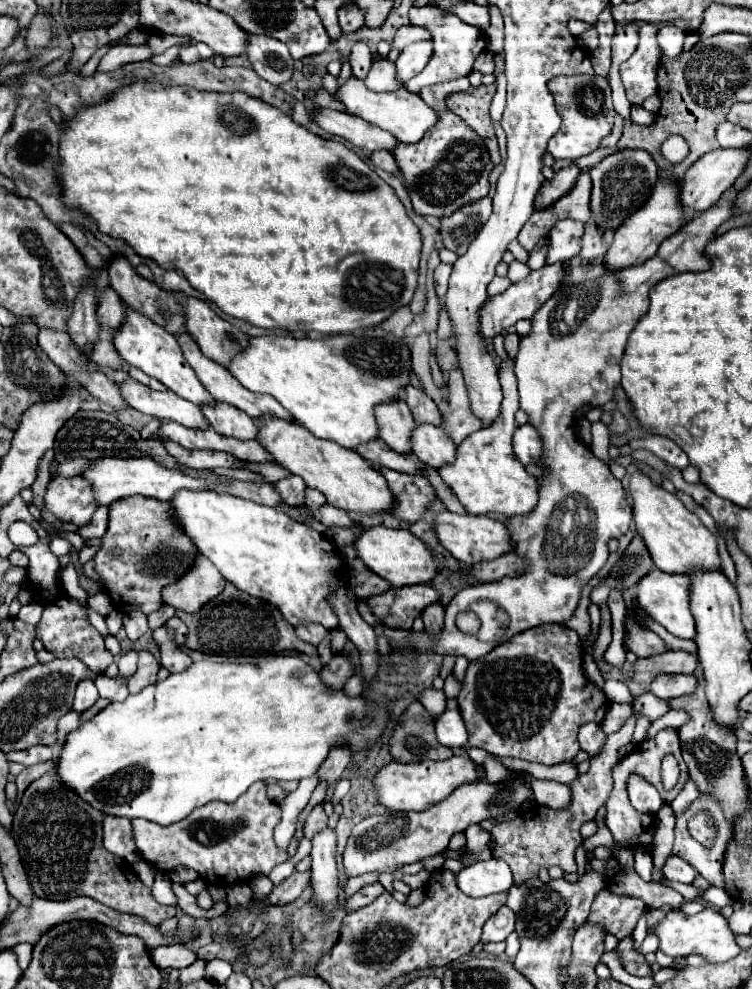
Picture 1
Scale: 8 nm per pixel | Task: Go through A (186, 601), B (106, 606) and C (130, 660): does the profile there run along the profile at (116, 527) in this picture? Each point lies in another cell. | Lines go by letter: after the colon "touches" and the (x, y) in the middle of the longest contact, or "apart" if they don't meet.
A: touches (176, 578)
B: touches (110, 599)
C: apart

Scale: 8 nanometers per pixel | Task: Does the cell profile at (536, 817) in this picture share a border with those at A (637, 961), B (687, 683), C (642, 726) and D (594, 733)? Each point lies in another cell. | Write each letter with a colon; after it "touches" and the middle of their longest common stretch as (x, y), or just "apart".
A: apart
B: touches (658, 696)
C: touches (635, 725)
D: touches (599, 747)

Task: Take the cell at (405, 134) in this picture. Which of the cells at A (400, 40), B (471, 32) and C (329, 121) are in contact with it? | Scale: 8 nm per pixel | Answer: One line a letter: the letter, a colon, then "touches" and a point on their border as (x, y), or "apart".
A: apart
B: touches (410, 90)
C: touches (373, 124)

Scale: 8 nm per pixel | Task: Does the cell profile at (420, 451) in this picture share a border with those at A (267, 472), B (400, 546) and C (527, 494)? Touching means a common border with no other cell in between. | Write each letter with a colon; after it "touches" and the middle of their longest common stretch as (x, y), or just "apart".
A: apart
B: apart
C: touches (451, 461)

